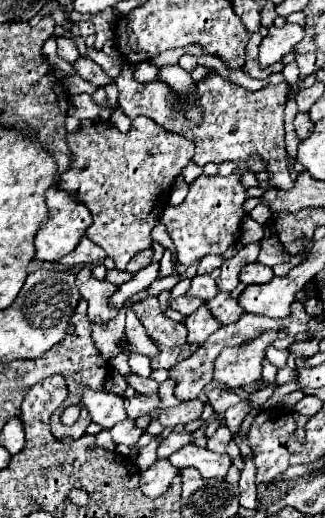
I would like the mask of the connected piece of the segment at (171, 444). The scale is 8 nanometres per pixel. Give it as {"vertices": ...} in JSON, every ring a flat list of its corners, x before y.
{"vertices":[[180,430,180,432,170,432,170,434,166,434,166,436,162,438,160,446,158,446,158,458,160,458,160,460,168,458,172,452,176,452,176,450,182,448,182,446,186,446,188,442,192,442,192,440,190,440,190,432]]}

